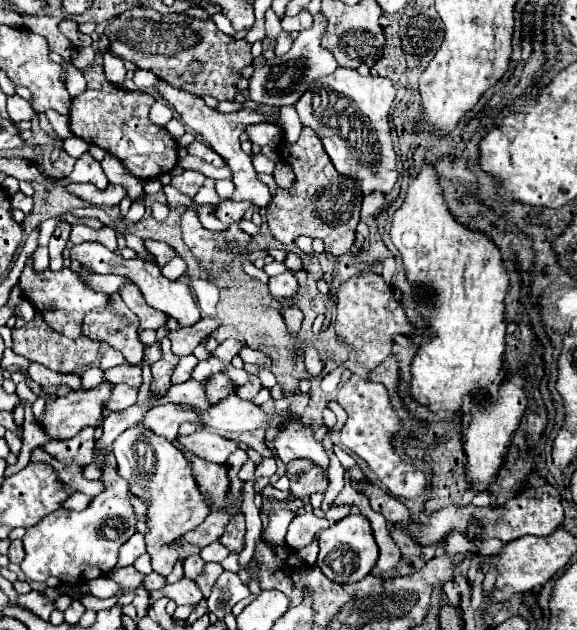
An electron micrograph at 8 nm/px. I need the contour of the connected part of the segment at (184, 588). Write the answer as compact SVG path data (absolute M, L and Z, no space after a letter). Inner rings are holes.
M186 577L182 581L178 581L178 583L174 583L174 585L166 585L164 589L152 591L150 596L153 601L165 596L170 597L178 605L202 601L202 591L200 591L198 583L192 581L192 579L186 579Z

